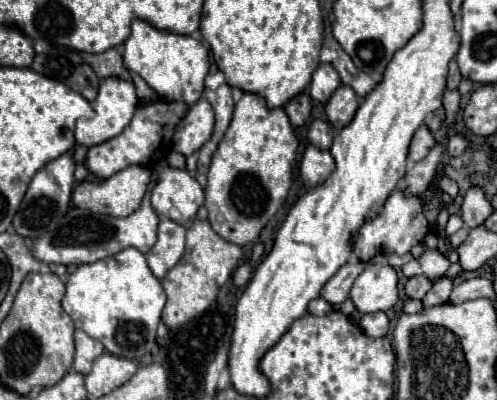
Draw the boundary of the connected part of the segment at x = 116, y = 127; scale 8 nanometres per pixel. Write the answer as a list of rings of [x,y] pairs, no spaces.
[[[119,78],[101,80],[99,96],[93,102],[95,118],[77,120],[75,140],[89,148],[121,134],[123,128],[131,122],[137,104],[139,98],[131,82]]]

